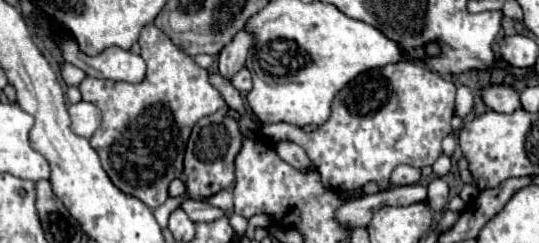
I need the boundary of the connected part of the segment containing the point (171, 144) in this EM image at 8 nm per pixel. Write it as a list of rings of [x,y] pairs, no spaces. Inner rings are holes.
[[[146,25],[140,33],[138,43],[142,47],[142,59],[148,65],[146,79],[140,85],[112,83],[112,81],[86,77],[80,85],[80,91],[82,91],[84,101],[94,103],[102,111],[102,131],[98,129],[94,133],[94,137],[90,139],[90,145],[98,151],[104,171],[108,173],[108,177],[118,189],[142,199],[148,207],[156,209],[168,199],[170,181],[176,177],[182,177],[184,147],[186,147],[192,127],[196,125],[198,119],[218,111],[226,103],[222,95],[210,85],[208,71],[198,67],[190,55],[174,47],[174,43],[158,27]]]

